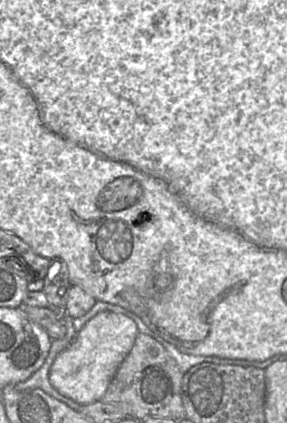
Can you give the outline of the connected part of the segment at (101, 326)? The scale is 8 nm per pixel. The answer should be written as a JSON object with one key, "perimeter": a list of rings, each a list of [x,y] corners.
{"perimeter":[[[111,311],[97,313],[77,332],[71,344],[56,356],[49,370],[50,384],[81,406],[100,400],[132,349],[138,333],[136,323],[128,316]]]}

